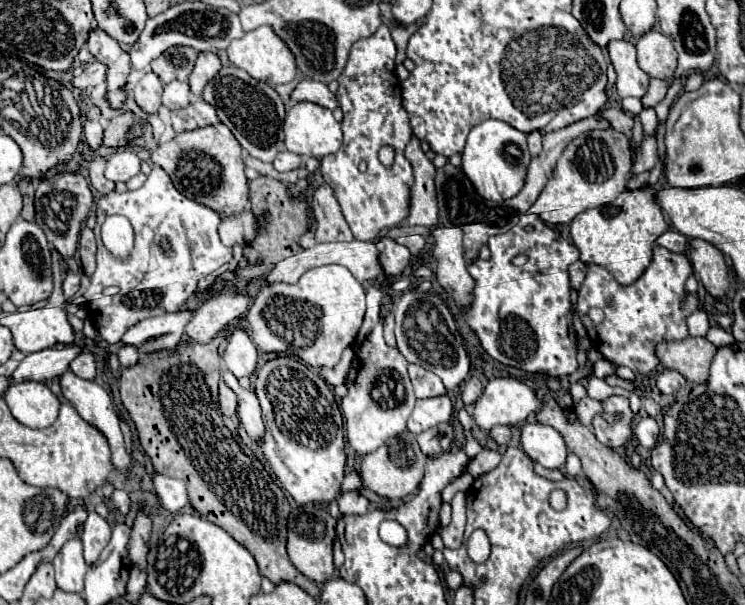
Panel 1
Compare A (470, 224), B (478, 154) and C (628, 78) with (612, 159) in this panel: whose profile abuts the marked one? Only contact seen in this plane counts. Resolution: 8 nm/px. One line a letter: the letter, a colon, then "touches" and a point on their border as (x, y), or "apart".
A: touches (558, 159)
B: apart
C: apart

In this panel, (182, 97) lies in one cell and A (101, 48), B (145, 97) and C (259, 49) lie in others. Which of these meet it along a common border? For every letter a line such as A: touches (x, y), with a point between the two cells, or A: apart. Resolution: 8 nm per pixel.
A: apart
B: touches (161, 95)
C: apart

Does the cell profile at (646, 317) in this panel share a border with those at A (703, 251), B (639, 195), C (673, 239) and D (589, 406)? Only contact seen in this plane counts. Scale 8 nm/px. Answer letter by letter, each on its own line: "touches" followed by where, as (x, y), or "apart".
A: touches (690, 263)
B: touches (615, 278)
C: touches (672, 250)
D: apart

